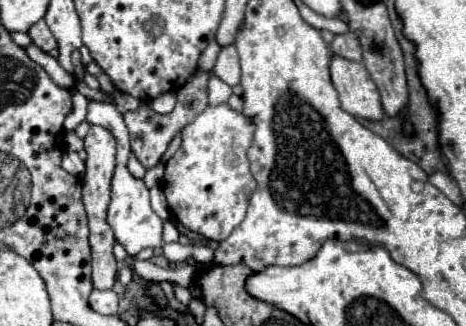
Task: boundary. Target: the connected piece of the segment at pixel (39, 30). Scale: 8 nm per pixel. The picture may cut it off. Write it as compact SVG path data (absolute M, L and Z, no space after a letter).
M42 20L42 22L36 22L36 24L28 30L28 36L32 38L32 44L34 44L34 46L38 46L38 48L42 48L46 54L58 58L58 42L56 42L56 38L52 36L52 32L48 30L48 26L46 26L44 20Z

